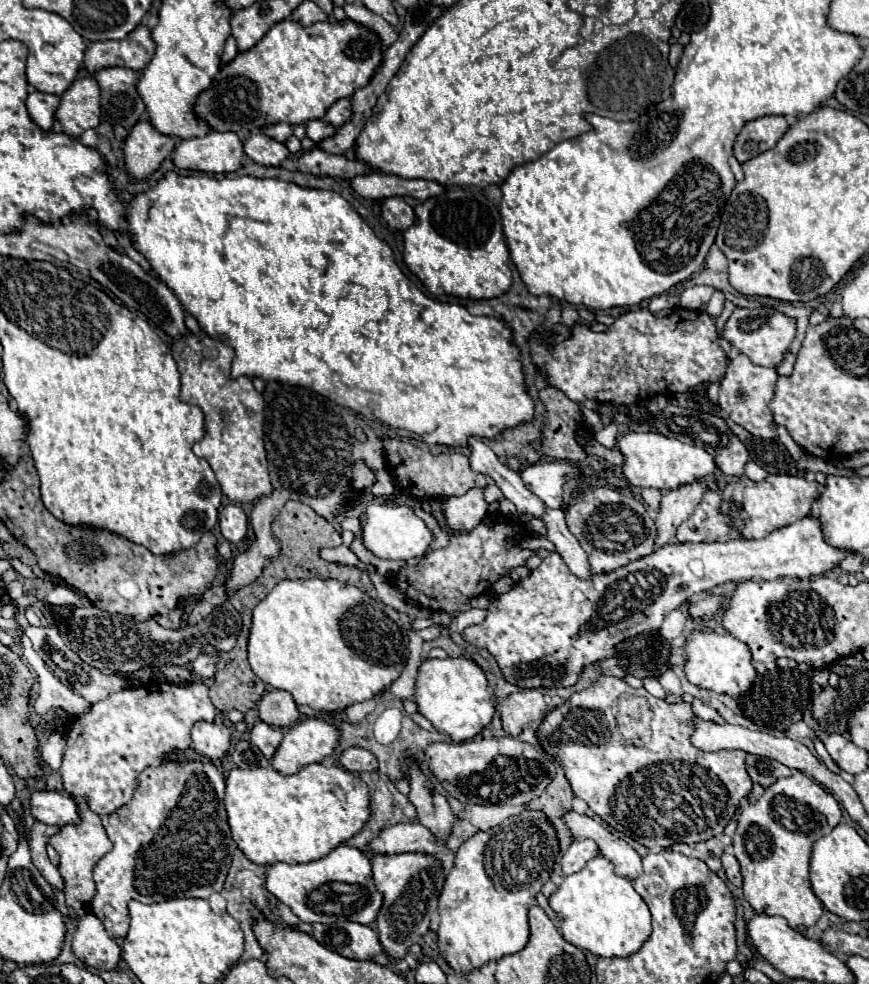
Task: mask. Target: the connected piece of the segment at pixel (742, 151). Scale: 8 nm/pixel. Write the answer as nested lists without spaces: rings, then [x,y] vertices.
[[[762,116],[748,122],[734,142],[734,156],[738,162],[746,162],[766,150],[770,150],[788,130],[784,116]]]

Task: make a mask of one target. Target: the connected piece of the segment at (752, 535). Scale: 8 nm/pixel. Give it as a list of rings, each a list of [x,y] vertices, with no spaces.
[[[770,474],[762,482],[754,482],[750,478],[740,478],[732,484],[728,484],[722,490],[722,506],[720,512],[728,518],[728,522],[734,526],[736,520],[742,520],[744,524],[738,530],[738,534],[746,540],[762,540],[772,530],[790,526],[810,514],[812,502],[820,496],[822,486],[818,482],[806,482],[800,476],[788,476],[788,474]]]

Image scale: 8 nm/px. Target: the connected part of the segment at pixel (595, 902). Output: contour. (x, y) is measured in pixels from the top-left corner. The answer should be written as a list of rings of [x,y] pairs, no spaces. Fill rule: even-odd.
[[[602,856],[590,860],[574,876],[566,876],[548,900],[560,922],[562,938],[600,958],[626,958],[650,936],[650,910],[646,902],[628,878],[614,874],[614,866]]]

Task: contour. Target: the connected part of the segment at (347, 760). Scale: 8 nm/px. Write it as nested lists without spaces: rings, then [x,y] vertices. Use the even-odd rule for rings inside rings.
[[[348,748],[338,758],[340,766],[350,772],[374,772],[378,770],[376,756],[364,748]]]

